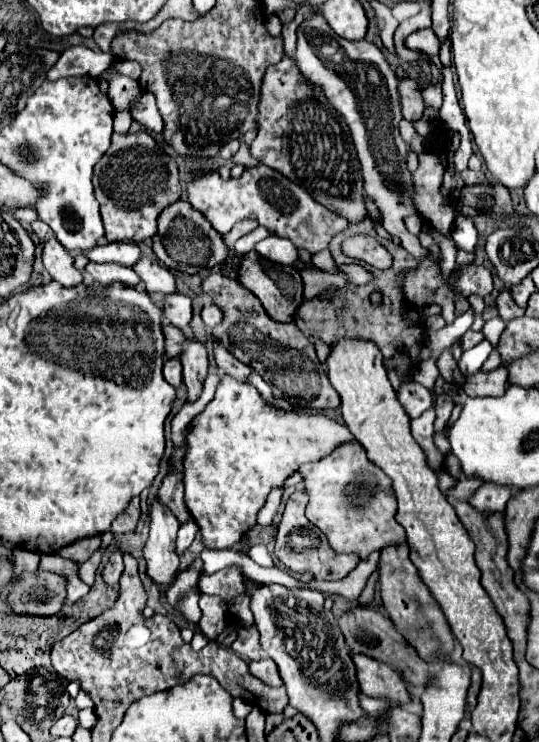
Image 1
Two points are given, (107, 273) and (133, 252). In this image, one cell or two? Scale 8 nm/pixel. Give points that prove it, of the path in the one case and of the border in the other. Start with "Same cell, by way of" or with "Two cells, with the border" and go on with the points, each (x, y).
Two cells, with the border (90, 261), (98, 263), (115, 263), (123, 266), (133, 267)

